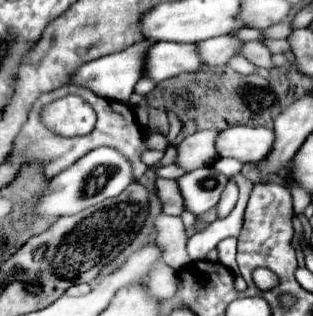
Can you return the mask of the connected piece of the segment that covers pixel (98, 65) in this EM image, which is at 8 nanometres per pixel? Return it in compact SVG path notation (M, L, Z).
M139 41L135 45L131 45L129 49L115 53L115 55L105 55L99 57L95 61L89 61L87 65L81 65L73 75L71 75L71 85L77 87L87 87L89 91L93 91L99 97L107 97L113 101L121 101L125 105L129 105L129 97L133 93L135 83L141 79L141 71L143 71L143 53L147 49L147 45L153 45L153 41Z

